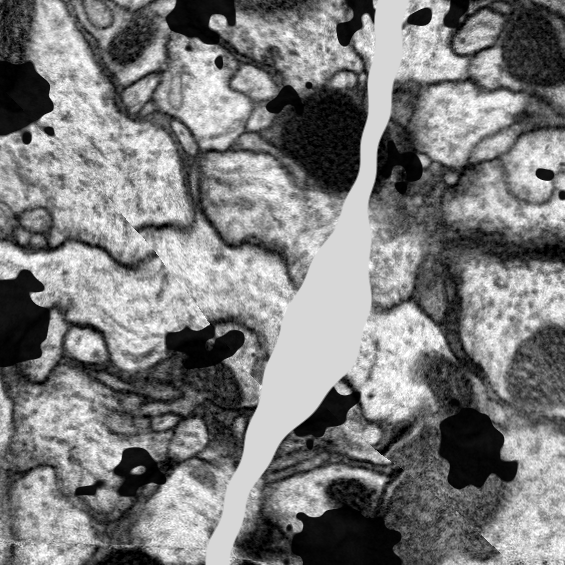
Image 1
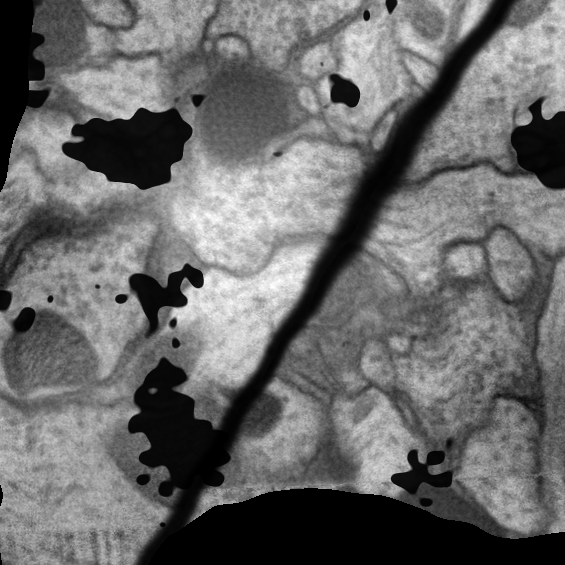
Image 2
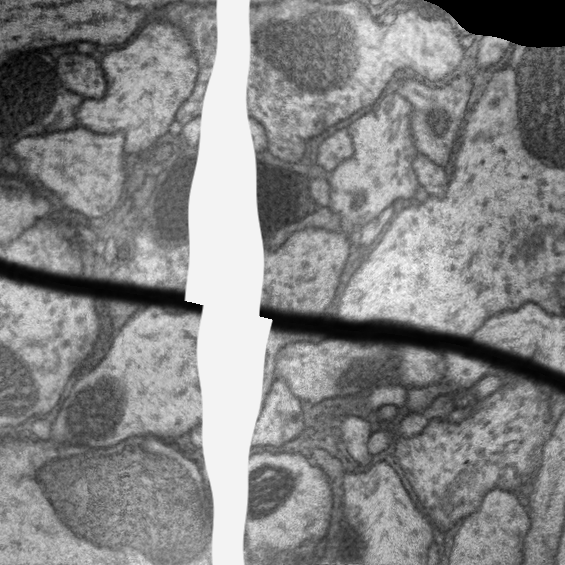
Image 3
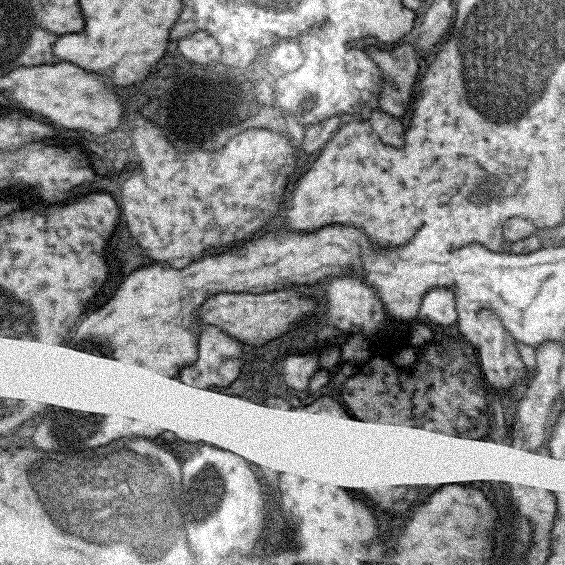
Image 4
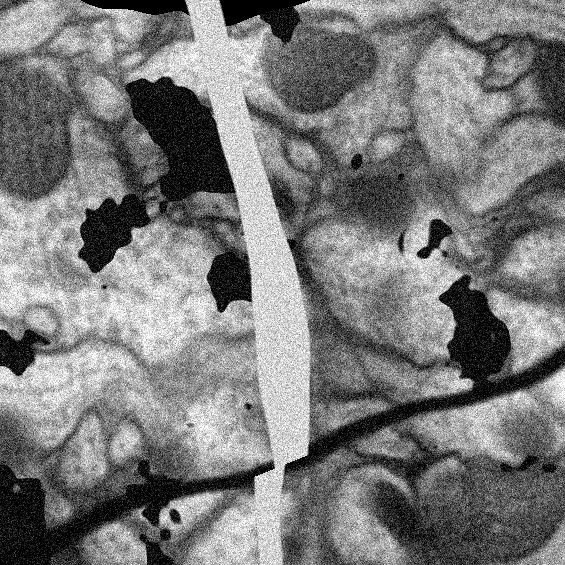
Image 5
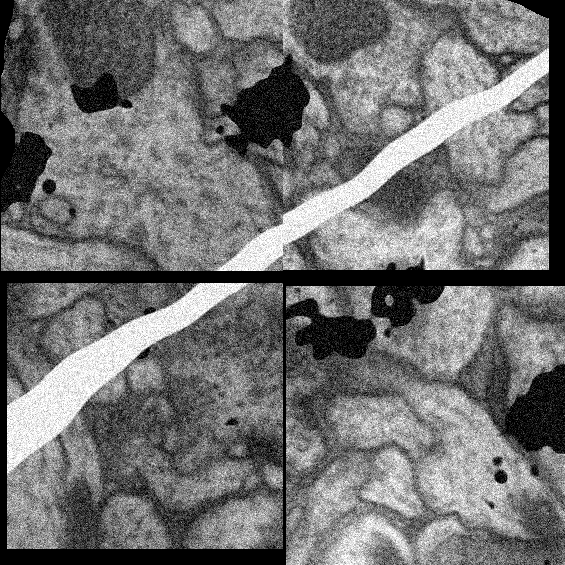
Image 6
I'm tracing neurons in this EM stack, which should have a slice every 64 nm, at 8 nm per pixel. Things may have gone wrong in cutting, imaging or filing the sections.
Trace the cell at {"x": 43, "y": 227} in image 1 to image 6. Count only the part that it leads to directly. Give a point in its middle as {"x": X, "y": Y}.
{"x": 56, "y": 209}

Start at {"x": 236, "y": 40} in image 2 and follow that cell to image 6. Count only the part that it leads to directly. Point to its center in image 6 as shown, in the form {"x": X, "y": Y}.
{"x": 394, "y": 123}

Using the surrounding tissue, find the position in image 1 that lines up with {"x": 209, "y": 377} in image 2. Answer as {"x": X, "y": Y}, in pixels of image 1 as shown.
{"x": 422, "y": 411}

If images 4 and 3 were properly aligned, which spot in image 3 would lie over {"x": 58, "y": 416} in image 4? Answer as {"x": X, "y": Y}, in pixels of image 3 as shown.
{"x": 68, "y": 412}

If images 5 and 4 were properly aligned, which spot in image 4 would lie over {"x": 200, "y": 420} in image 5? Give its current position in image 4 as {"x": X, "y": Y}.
{"x": 359, "y": 299}

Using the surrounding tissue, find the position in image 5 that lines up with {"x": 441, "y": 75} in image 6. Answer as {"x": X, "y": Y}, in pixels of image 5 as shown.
{"x": 433, "y": 86}

